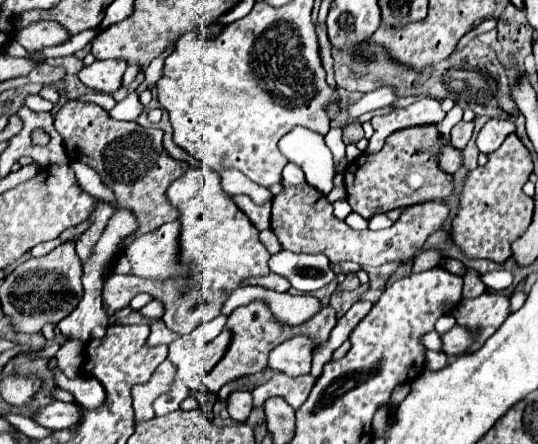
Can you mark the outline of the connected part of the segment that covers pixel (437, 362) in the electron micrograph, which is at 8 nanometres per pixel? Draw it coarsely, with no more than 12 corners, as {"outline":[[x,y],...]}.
{"outline":[[427,352],[427,368],[441,370],[449,364],[445,352]]}

